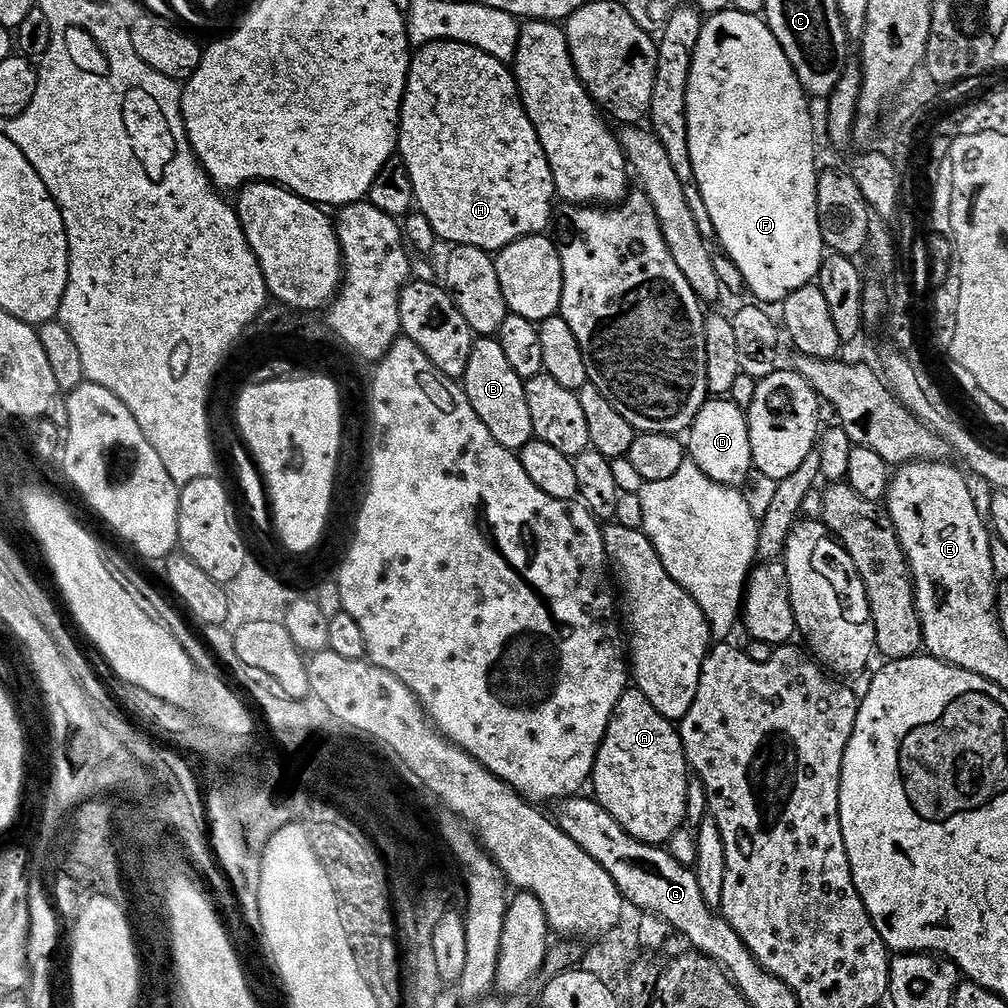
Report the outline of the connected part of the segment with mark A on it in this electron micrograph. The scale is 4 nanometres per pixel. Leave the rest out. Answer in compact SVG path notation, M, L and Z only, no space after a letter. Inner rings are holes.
M625 690L622 698L616 704L616 711L612 713L612 721L608 724L604 741L600 743L600 749L596 751L596 764L592 768L592 775L590 777L590 788L596 791L594 793L596 803L601 804L619 822L621 828L629 836L633 836L634 839L645 844L664 846L667 845L673 834L683 825L680 823L683 822L684 815L688 812L688 776L690 777L690 765L684 755L684 743L681 742L679 731L674 727L673 721L666 719L662 714L658 714L658 710L654 710L654 706L650 706L648 699L640 692Z

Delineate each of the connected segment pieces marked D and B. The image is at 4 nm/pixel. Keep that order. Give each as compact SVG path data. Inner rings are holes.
M709 398L705 400L692 423L686 440L690 460L714 482L729 486L743 485L748 472L753 471L750 434L748 433L748 413L739 408L731 398Z
M480 338L472 345L468 354L468 364L462 377L467 404L472 407L476 417L490 430L494 442L503 448L519 450L531 444L534 439L530 422L530 406L525 381L514 374L510 362L506 362L506 354L502 354L499 339Z

